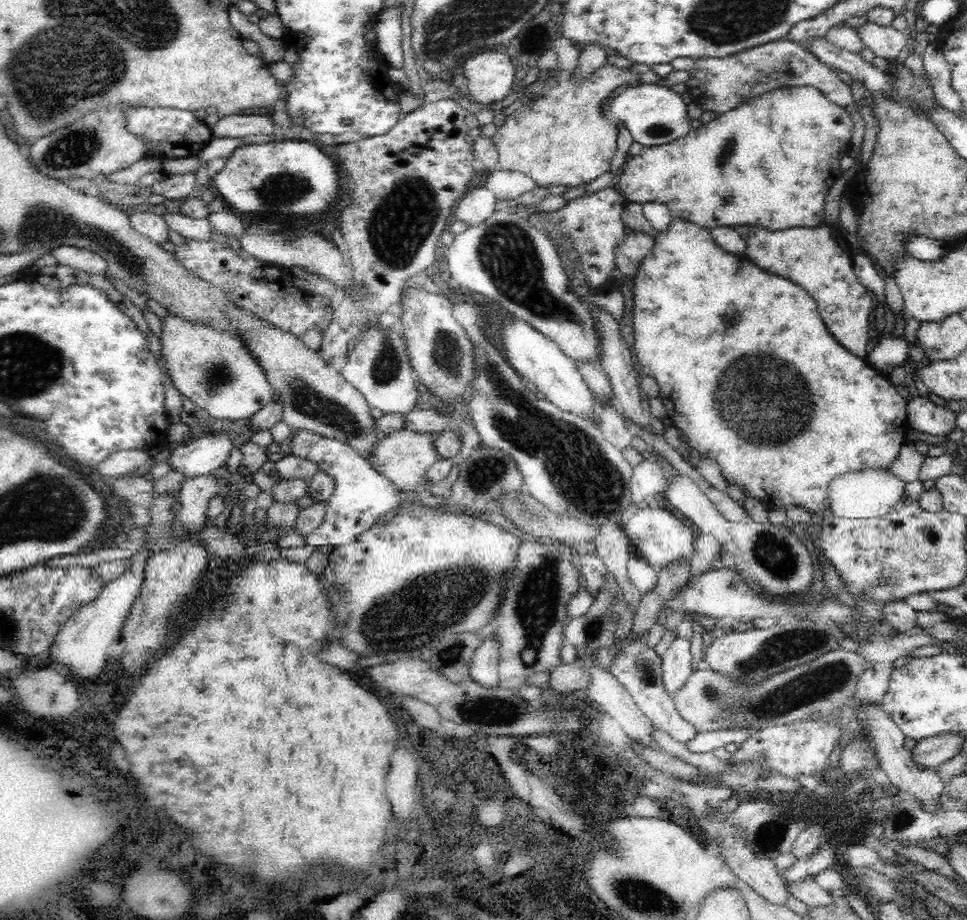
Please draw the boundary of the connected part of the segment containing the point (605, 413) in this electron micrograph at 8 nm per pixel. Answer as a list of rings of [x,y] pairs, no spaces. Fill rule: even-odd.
[[[604,404],[604,408],[599,407],[593,414],[600,420],[599,427],[609,444],[620,452],[631,447],[632,440],[634,440],[633,433],[628,432],[623,416],[613,406]]]

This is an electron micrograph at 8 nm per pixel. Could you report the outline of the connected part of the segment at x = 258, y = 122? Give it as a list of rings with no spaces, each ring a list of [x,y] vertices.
[[[270,114],[230,115],[221,118],[211,127],[211,131],[213,137],[246,138],[246,136],[258,136],[258,134],[274,134],[276,125]]]

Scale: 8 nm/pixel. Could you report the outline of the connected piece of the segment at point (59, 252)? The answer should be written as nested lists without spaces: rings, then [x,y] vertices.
[[[64,245],[50,249],[49,253],[55,258],[56,264],[71,266],[85,276],[106,272],[106,261],[90,250]]]

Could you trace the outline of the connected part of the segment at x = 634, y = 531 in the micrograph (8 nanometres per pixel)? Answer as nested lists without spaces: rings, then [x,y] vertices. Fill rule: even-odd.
[[[627,506],[622,513],[621,527],[628,535],[633,547],[633,552],[640,555],[644,560],[657,572],[661,571],[665,566],[676,561],[691,562],[693,557],[692,552],[692,528],[684,526],[682,521],[680,522],[680,516],[678,520],[674,518],[670,512],[666,510],[652,510],[652,508],[646,508],[646,510],[640,510],[636,506]]]

